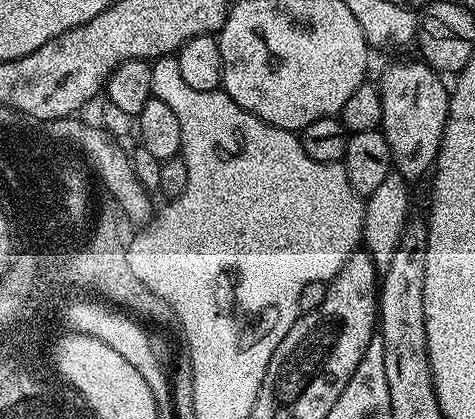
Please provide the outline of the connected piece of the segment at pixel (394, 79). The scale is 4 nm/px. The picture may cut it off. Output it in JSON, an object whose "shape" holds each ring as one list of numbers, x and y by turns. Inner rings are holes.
{"shape":[[422,60,416,62,399,62,391,66,383,74,383,79,378,79,377,85,382,94,383,125,381,127,387,143,391,145,391,157,398,173,408,180,419,178,423,173,430,171,439,156,439,145,445,132,447,123,447,104,449,101,449,86,443,82,438,70,428,66]]}

